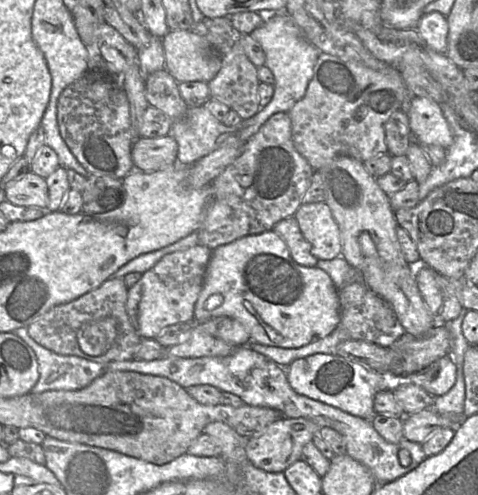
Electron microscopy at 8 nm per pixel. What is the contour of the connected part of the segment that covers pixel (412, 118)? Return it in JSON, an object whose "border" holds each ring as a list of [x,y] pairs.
{"border":[[[414,96],[407,111],[412,139],[447,149],[454,141],[440,105],[428,98]]]}

